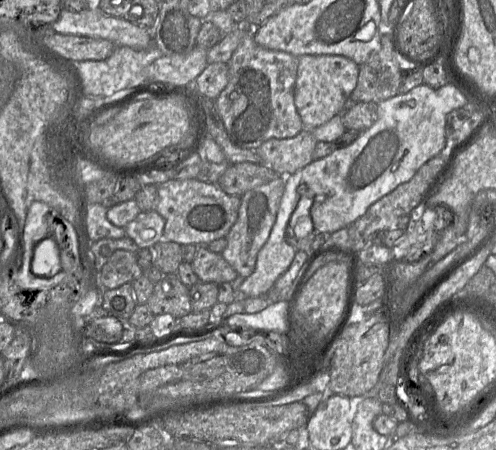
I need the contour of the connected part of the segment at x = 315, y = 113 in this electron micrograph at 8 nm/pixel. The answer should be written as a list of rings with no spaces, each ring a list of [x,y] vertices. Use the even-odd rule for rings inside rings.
[[[302,55],[299,57],[294,86],[294,104],[304,129],[314,129],[342,114],[356,87],[359,65],[342,55]]]

